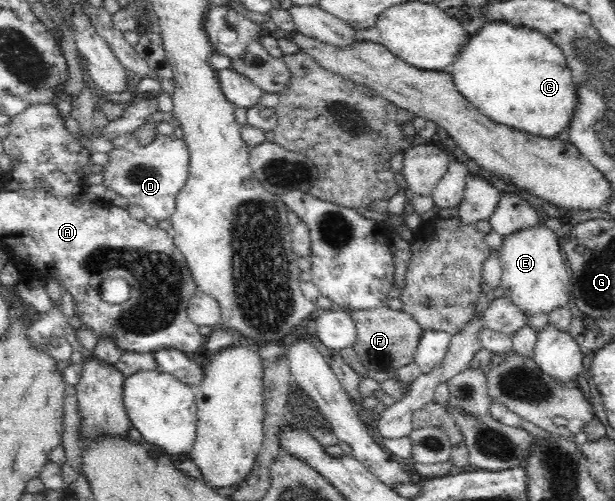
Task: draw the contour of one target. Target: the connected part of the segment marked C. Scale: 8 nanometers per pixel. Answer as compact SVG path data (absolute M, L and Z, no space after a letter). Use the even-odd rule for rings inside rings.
M487 21L475 35L468 38L447 72L451 74L457 91L491 122L547 139L557 139L572 123L577 99L566 57L551 39L530 27Z

